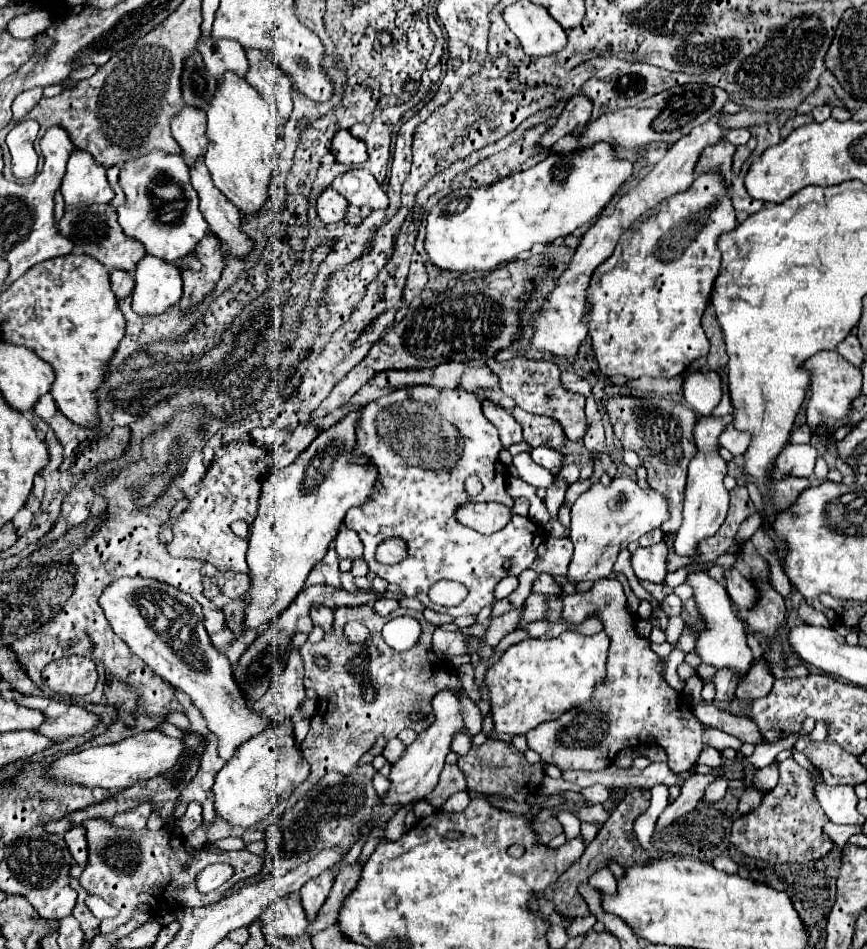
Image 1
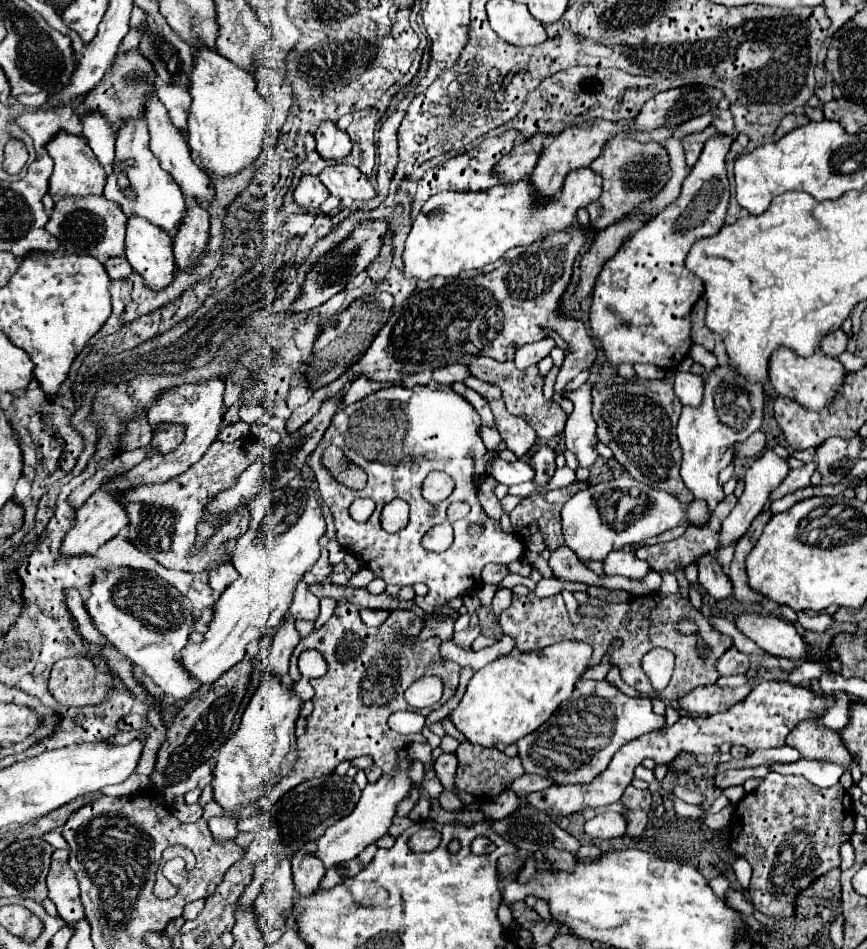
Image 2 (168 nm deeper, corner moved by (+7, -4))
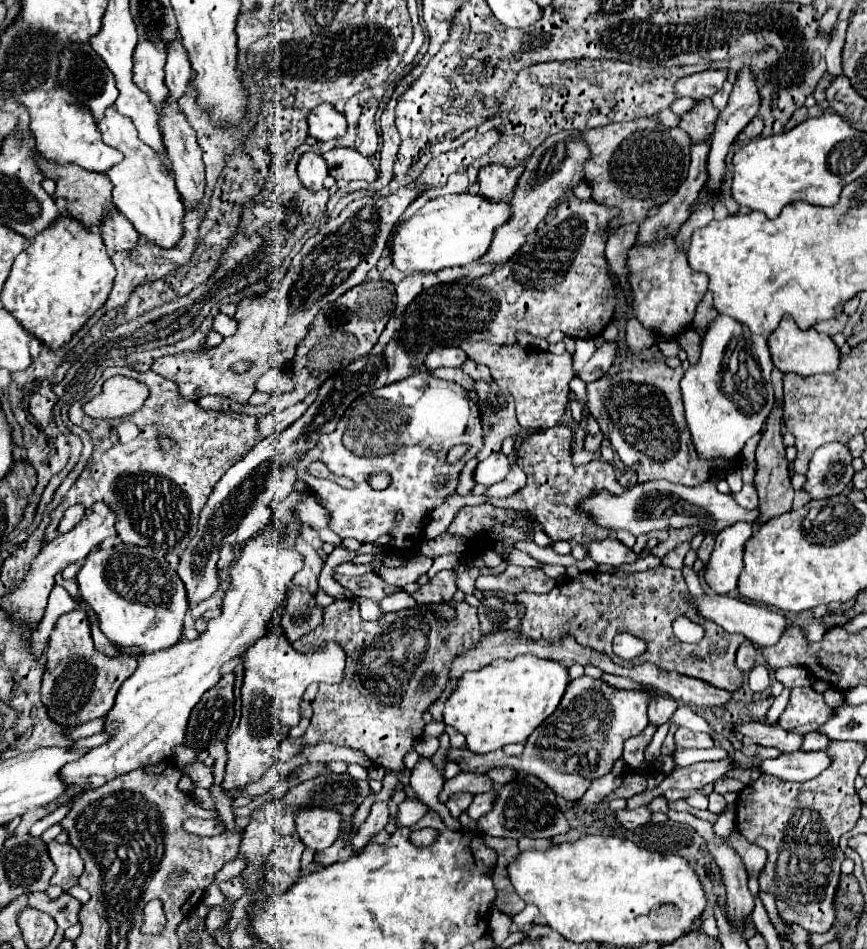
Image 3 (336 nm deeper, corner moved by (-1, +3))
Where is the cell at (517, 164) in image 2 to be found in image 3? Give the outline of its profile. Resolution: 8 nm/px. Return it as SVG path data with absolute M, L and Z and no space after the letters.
M524 164L516 168L504 168L504 166L484 166L478 172L478 194L482 198L492 198L496 202L508 202L512 196L512 190L524 170Z

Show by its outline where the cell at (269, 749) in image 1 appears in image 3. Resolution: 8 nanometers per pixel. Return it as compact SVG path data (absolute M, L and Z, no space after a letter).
M270 622L268 632L258 638L258 642L254 642L240 660L244 666L244 680L240 688L242 718L236 732L226 740L228 764L222 780L222 788L226 790L260 780L260 776L274 764L274 750L288 736L288 730L300 720L300 702L306 686L311 682L341 682L346 652L338 646L338 642L326 642L326 646L310 652L296 652L282 630Z

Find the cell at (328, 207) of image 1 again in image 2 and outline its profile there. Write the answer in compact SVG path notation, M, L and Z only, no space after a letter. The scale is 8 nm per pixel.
M306 175L300 179L296 191L294 191L294 199L300 207L304 207L306 211L316 211L326 199L328 199L328 189L322 185L322 181L318 177Z

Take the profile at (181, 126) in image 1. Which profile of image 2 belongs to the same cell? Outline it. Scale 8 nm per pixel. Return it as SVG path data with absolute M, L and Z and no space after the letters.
M162 85L156 91L158 99L166 107L170 121L176 129L186 135L186 113L190 113L190 93L186 87L180 85Z

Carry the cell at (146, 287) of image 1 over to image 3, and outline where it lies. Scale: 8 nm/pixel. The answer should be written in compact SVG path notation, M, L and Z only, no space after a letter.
M108 106L106 114L98 122L98 128L102 132L102 138L106 144L118 148L122 152L122 162L114 164L106 176L110 178L114 190L112 190L112 202L118 210L134 224L140 236L146 236L148 240L156 242L162 248L176 246L176 242L182 238L182 216L184 216L184 204L176 190L176 182L170 174L168 158L162 152L154 152L154 148L146 146L124 114L118 114L116 106Z

